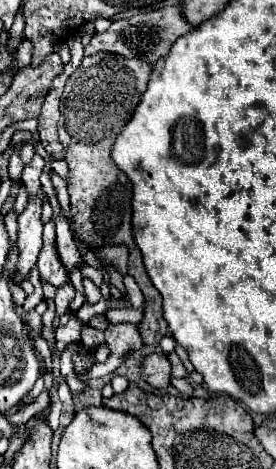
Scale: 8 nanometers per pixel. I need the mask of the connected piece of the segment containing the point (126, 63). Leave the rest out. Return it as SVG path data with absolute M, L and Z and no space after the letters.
M98 52L86 56L82 64L68 78L62 102L60 102L60 122L58 134L64 146L64 160L68 164L68 194L70 194L70 220L74 224L74 234L88 248L100 248L106 244L126 244L130 250L128 274L134 276L146 298L144 320L144 344L158 344L162 336L168 336L168 324L162 316L162 296L152 286L144 266L138 246L132 238L130 228L130 180L122 174L110 158L112 144L122 132L122 126L130 120L142 92L146 90L152 66L140 58L122 58L118 54Z

